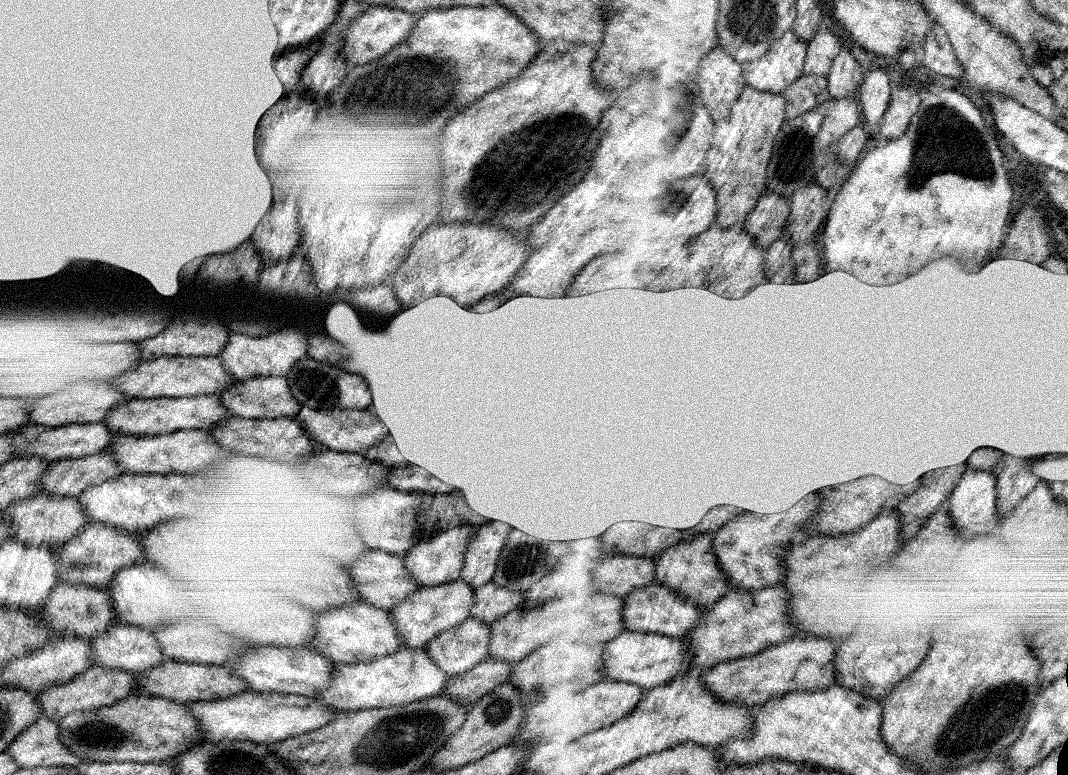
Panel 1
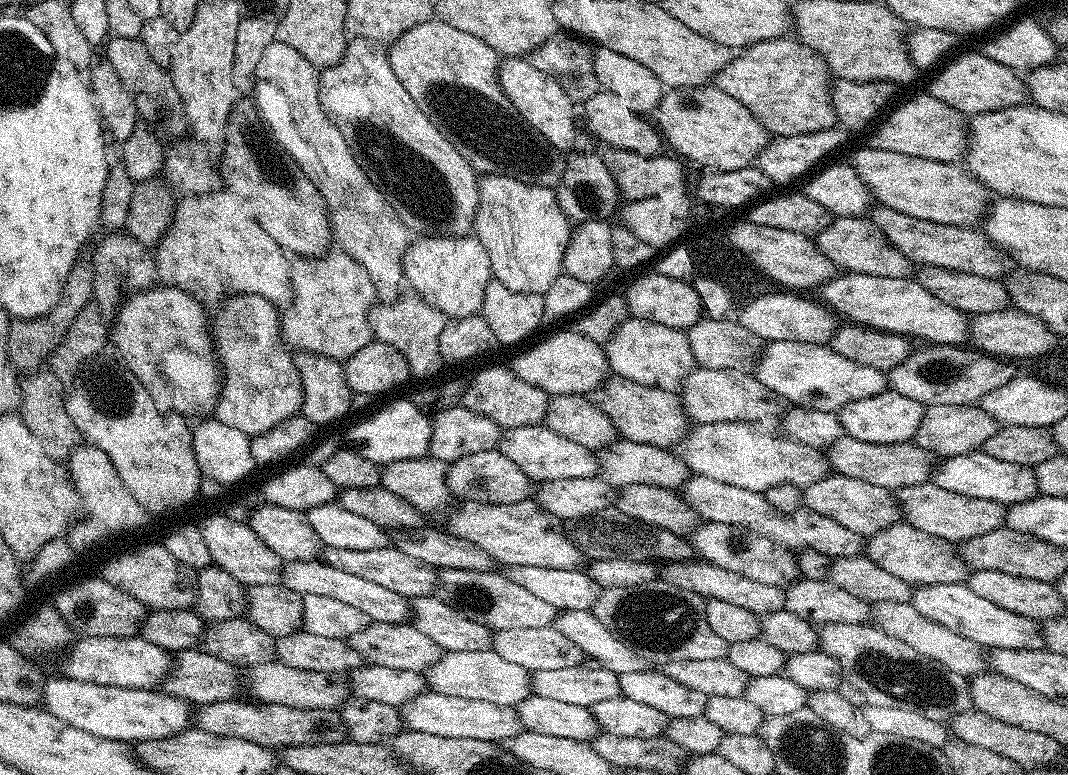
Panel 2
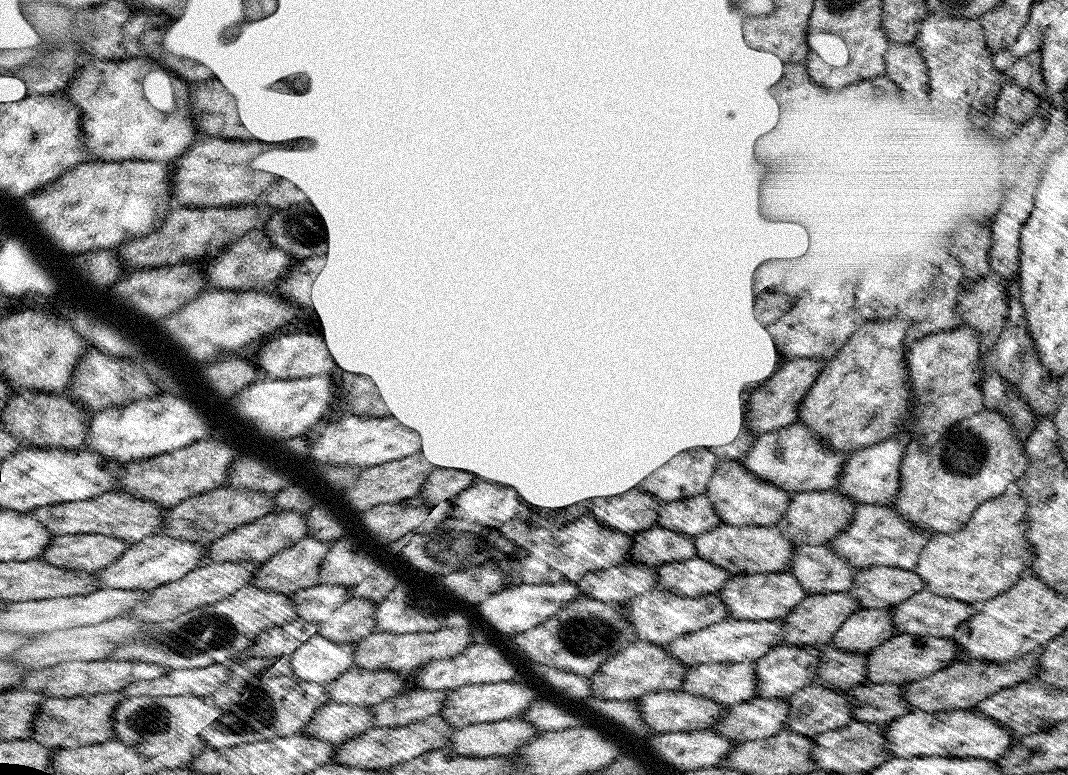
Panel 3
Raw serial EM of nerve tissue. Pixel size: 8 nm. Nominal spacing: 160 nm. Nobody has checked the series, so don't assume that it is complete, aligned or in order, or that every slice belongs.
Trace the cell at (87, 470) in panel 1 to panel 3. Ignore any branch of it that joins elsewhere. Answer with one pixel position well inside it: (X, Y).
(378, 580)

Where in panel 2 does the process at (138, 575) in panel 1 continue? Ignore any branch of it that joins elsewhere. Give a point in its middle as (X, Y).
(656, 689)

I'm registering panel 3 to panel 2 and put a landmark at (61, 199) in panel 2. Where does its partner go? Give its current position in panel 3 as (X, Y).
(1040, 279)

